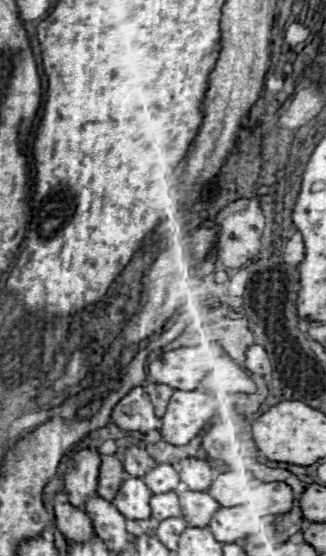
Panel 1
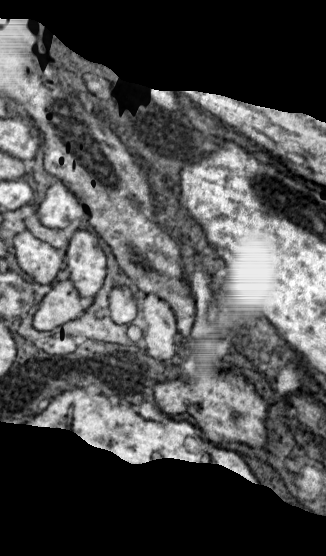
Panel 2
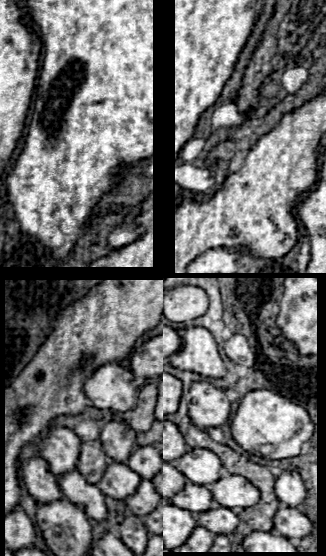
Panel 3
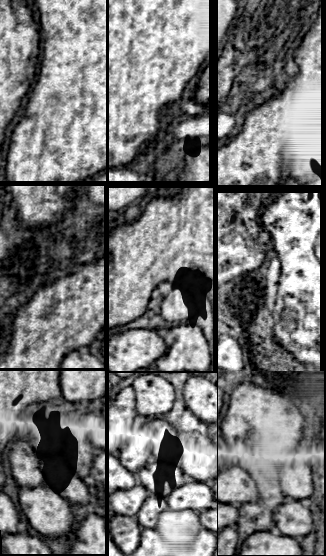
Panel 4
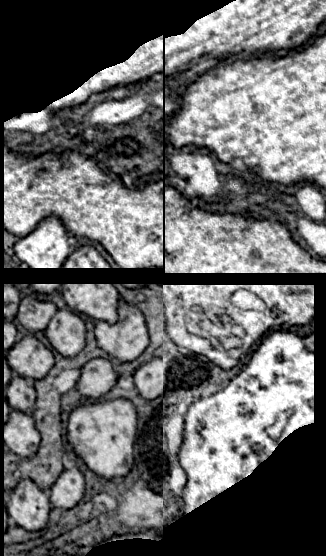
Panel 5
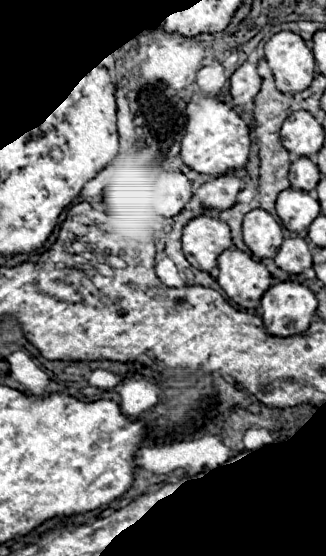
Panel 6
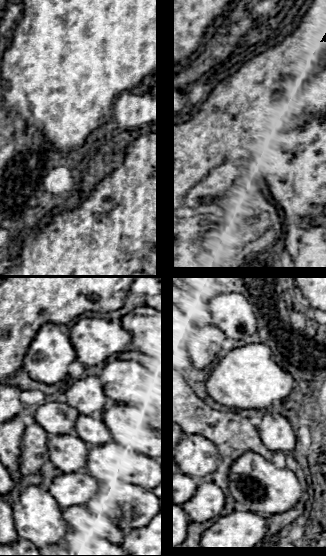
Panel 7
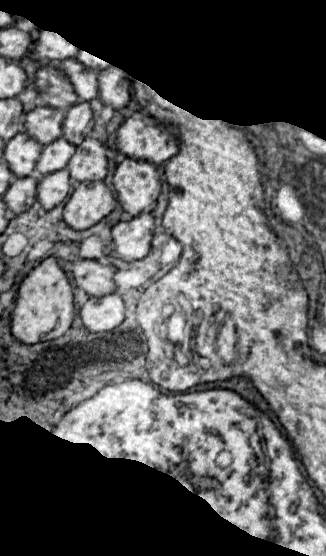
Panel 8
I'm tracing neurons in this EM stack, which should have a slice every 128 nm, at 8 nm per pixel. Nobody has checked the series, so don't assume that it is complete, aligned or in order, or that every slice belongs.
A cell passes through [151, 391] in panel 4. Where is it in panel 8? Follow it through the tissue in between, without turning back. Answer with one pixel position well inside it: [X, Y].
[89, 203]

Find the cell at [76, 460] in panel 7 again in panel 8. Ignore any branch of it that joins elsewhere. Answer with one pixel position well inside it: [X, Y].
[43, 125]

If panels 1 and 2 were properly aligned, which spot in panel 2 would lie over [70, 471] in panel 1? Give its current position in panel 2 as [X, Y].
[8, 136]

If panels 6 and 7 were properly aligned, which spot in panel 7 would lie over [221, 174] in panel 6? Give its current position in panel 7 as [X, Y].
[226, 373]

